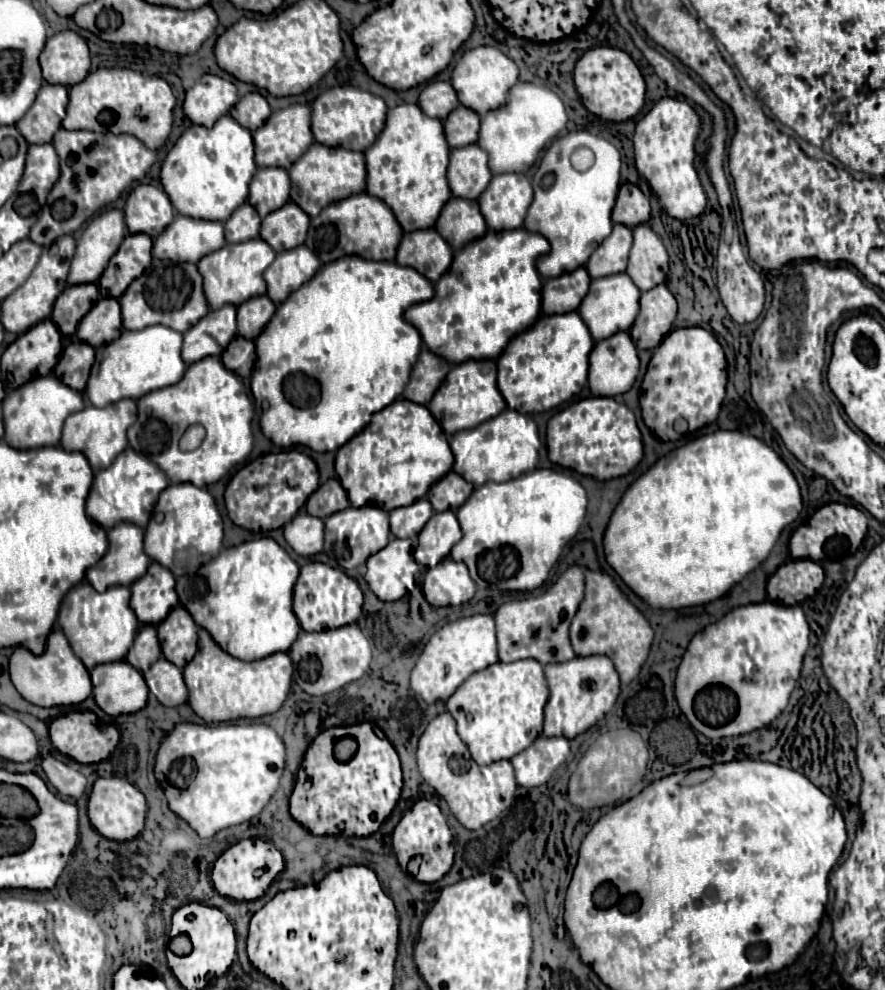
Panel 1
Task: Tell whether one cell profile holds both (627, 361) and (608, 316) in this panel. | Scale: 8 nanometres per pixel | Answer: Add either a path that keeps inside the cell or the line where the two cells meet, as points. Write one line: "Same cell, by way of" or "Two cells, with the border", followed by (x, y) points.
Two cells, with the border (594, 342), (602, 341), (603, 339), (608, 339), (610, 336), (616, 335), (618, 332), (621, 331), (629, 332)

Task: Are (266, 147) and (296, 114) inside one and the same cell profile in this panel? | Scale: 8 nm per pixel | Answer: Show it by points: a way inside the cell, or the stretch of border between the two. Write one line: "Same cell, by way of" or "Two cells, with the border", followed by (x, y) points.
Same cell, by way of (270, 127)

